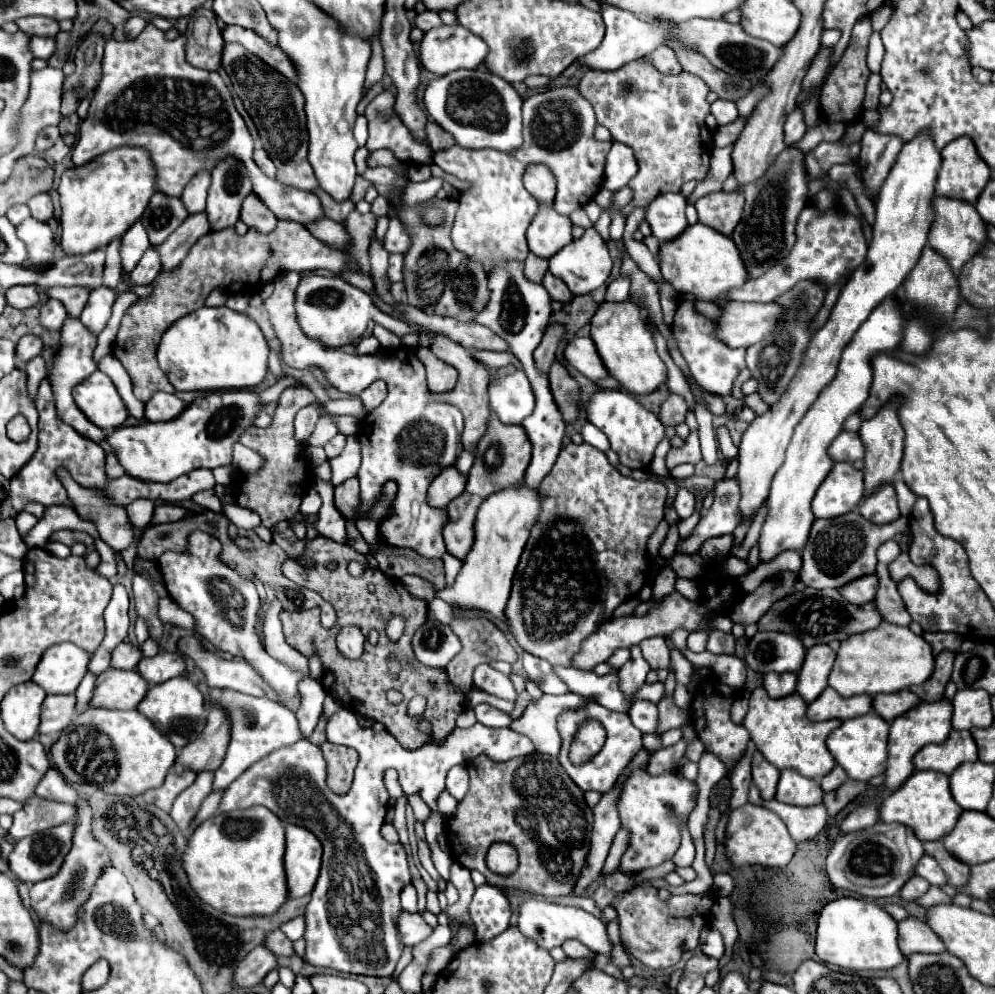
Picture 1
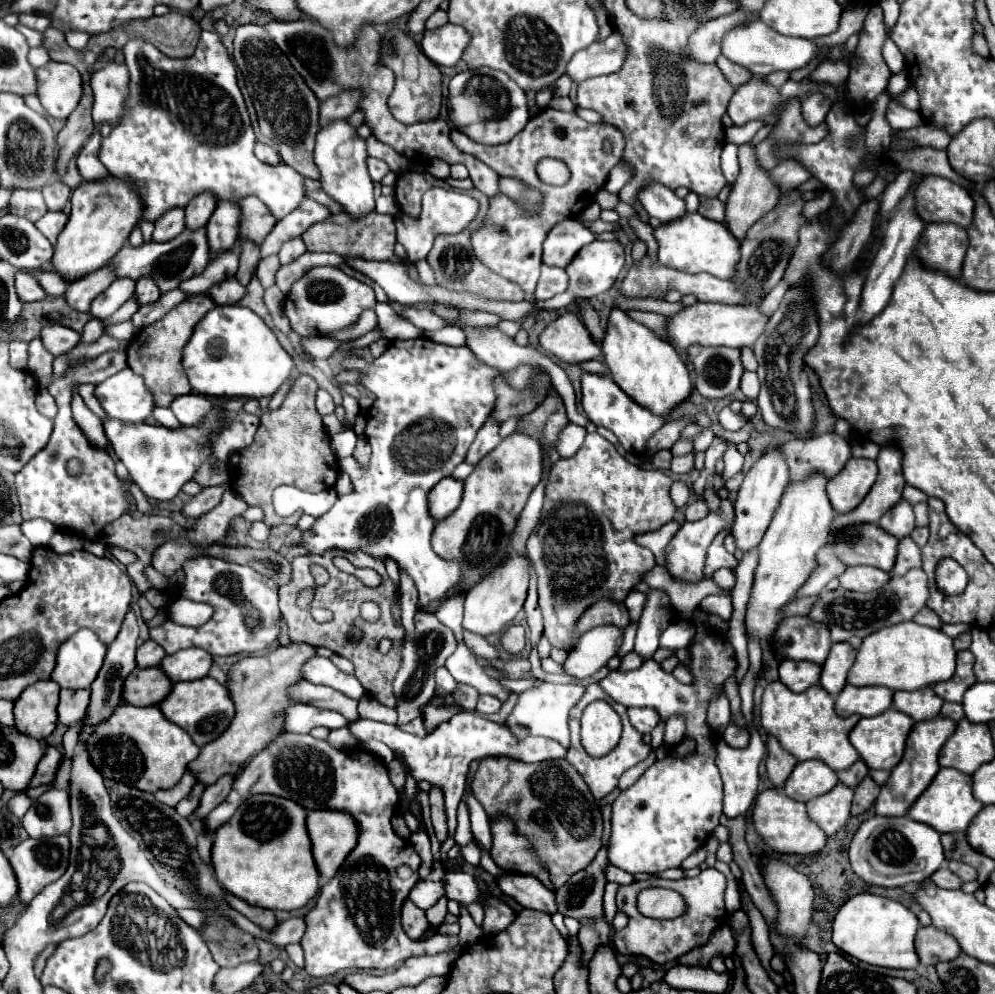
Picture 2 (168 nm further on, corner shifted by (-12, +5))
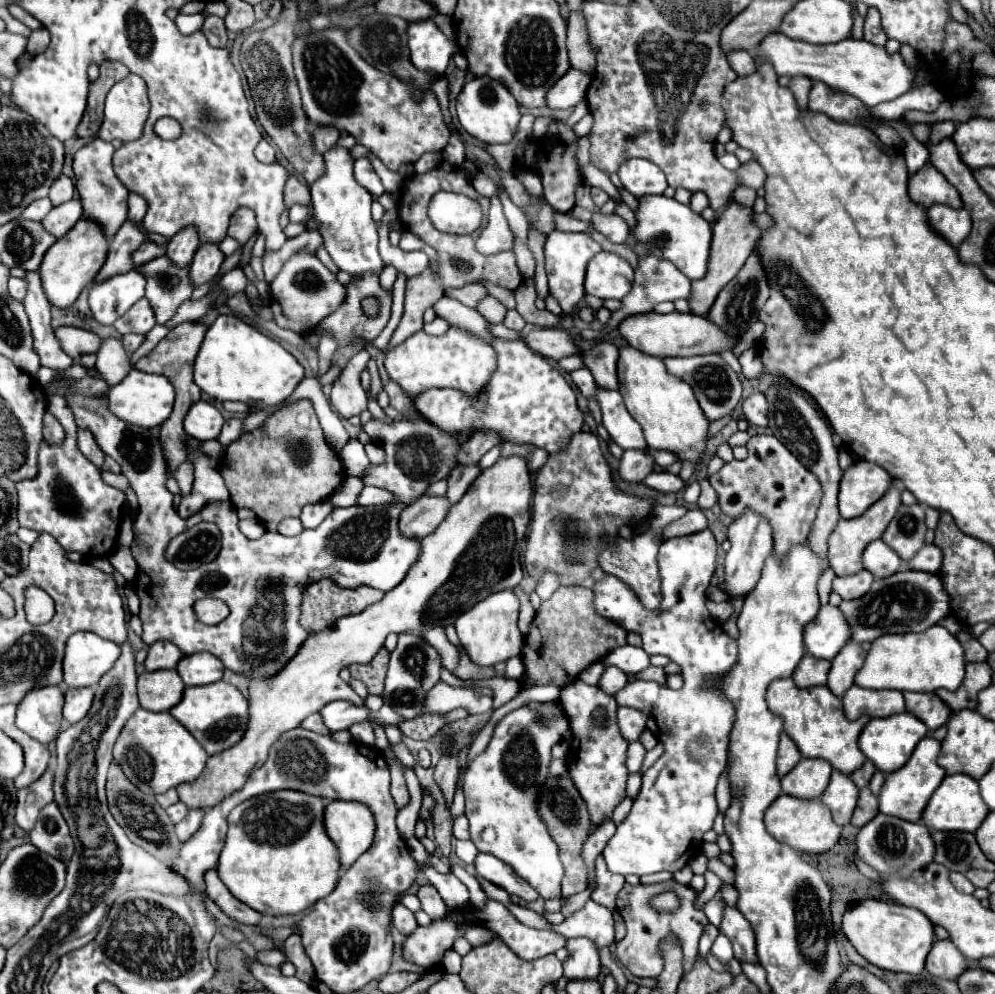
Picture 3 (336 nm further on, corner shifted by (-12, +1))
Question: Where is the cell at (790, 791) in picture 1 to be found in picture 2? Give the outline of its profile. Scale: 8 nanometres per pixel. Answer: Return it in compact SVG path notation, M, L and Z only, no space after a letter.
M805 760L795 766L783 786L783 792L797 802L805 802L831 792L837 782L837 774L829 766L821 764L821 760Z

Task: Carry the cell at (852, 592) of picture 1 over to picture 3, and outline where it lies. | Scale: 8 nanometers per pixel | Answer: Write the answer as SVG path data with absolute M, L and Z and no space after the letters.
M861 570L853 576L843 576L843 578L835 578L833 580L833 592L837 592L843 600L855 600L861 598L863 594L867 594L867 590L873 584L873 574L867 570Z

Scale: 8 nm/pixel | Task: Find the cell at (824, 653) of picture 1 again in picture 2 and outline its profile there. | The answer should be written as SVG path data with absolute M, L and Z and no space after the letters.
M849 642L833 644L831 652L829 652L827 660L825 660L825 664L821 666L819 686L823 690L827 690L831 696L837 696L841 692L841 688L845 686L847 672L853 666L851 650L853 650L853 658L855 658L855 648Z

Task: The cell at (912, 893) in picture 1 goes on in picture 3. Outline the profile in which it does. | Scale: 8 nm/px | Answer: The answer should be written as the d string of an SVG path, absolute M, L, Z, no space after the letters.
M951 872L951 874L949 874L949 878L951 878L953 886L955 886L959 892L965 892L965 894L973 894L973 892L975 892L975 886L973 886L973 884L963 876L963 874Z

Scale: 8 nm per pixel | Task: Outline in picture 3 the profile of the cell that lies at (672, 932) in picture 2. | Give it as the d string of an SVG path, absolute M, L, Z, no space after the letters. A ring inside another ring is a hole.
M669 880L663 884L649 884L649 886L647 884L637 884L637 886L625 884L621 888L621 892L617 894L617 912L623 916L623 920L627 924L627 936L621 942L617 942L617 958L633 976L653 978L653 976L661 974L663 958L657 954L657 946L659 946L661 938L665 938L671 932L681 940L681 946L683 946L683 960L685 960L683 970L689 972L693 968L693 958L697 956L699 938L703 934L703 928L709 924L707 916L693 906L695 898L697 898L697 892L691 886L683 886L675 880ZM663 892L675 892L677 894L677 898L681 902L677 910L659 912L649 904L649 900L653 896L663 894Z

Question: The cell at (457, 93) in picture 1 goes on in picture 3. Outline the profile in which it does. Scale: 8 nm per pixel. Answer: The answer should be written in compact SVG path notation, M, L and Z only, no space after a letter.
M477 76L475 80L467 82L463 92L457 98L457 118L467 134L477 138L483 144L505 144L513 138L517 124L519 124L519 104L513 100L509 90L503 84L487 76Z

